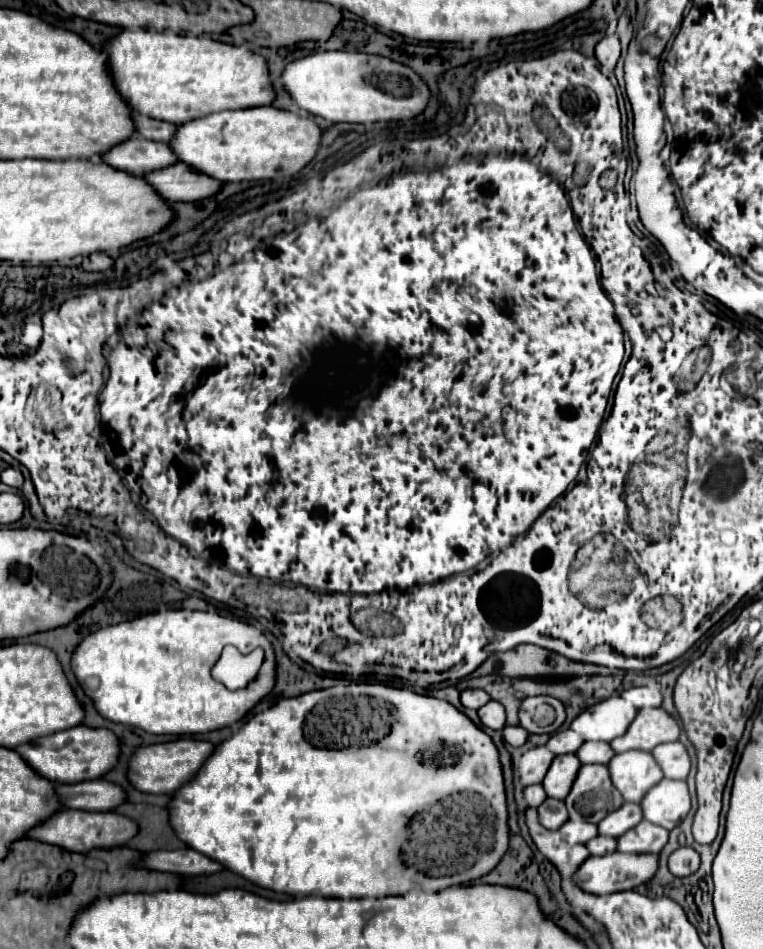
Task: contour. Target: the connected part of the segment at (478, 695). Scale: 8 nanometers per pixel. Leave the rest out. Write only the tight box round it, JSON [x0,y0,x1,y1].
[461,689,491,709]

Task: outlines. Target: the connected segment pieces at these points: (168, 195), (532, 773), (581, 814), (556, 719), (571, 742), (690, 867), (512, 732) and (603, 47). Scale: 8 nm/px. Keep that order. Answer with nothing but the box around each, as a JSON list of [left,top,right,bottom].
[[145,165,225,201],[519,745,553,785],[565,765,623,823],[519,695,567,733],[547,729,585,755],[669,847,699,877],[503,725,529,747],[595,27,621,71]]

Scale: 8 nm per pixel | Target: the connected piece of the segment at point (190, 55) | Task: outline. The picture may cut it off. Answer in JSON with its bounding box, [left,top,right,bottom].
[105,29,277,125]

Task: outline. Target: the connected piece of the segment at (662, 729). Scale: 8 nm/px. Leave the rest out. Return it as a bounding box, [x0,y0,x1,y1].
[611,709,679,753]

